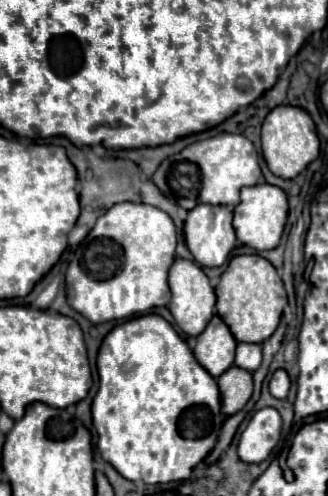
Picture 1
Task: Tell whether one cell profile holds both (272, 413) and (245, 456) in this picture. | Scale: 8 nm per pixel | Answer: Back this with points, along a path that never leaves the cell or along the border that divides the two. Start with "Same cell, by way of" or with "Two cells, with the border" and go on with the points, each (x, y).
Same cell, by way of (264, 415), (256, 422)

